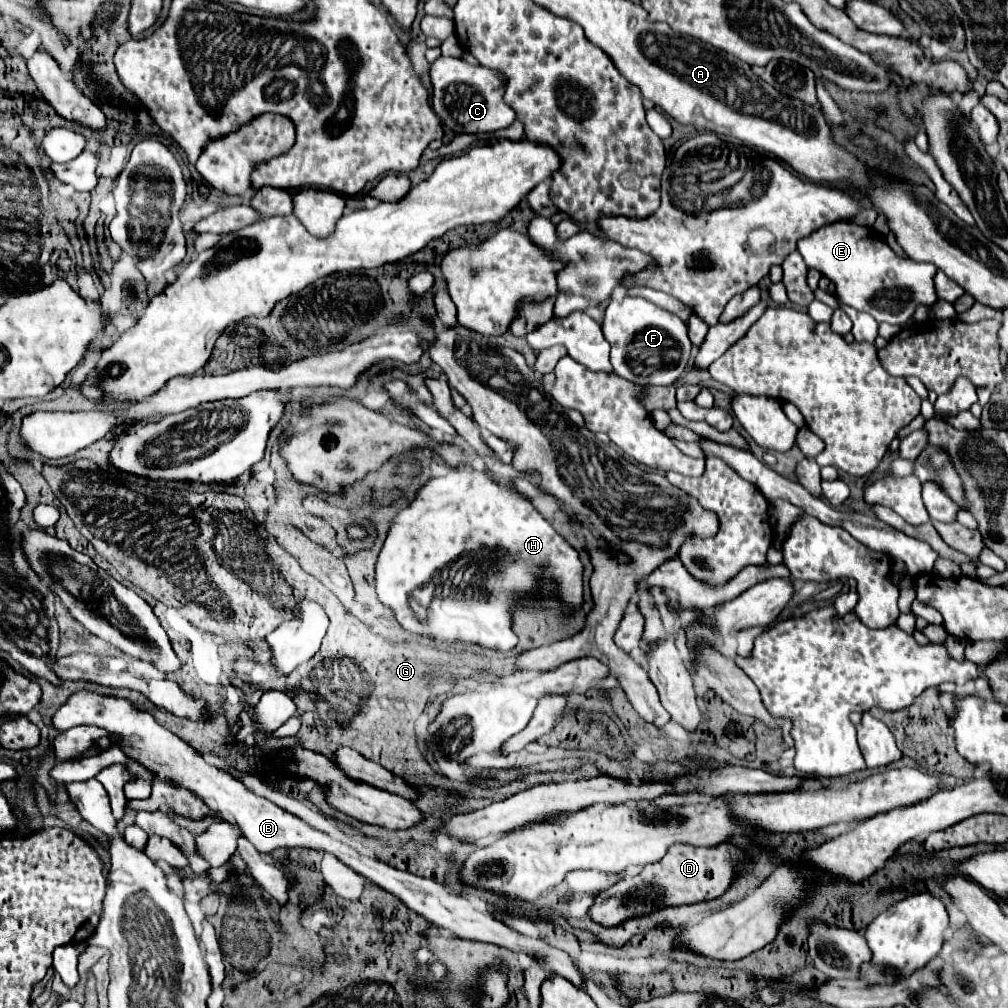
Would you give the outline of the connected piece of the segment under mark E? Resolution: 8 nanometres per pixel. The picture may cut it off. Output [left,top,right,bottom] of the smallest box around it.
[797,221,939,325]

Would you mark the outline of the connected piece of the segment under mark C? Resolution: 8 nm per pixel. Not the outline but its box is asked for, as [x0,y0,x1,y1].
[431,57,515,133]

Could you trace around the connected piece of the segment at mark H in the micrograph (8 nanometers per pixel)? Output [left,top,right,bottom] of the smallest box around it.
[377,465,583,651]

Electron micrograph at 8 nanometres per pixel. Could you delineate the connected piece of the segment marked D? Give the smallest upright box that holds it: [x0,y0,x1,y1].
[591,845,743,927]

